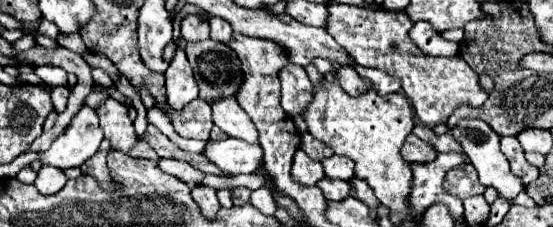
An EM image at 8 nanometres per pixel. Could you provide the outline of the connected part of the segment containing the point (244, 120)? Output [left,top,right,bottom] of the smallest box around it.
[212,99,258,145]

